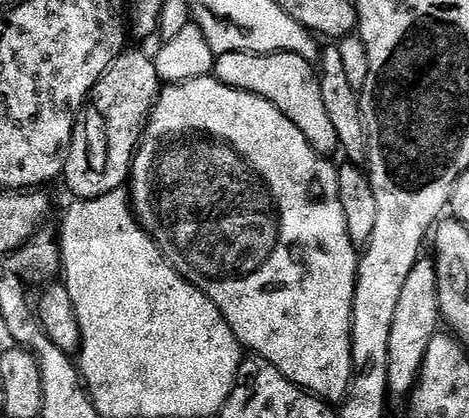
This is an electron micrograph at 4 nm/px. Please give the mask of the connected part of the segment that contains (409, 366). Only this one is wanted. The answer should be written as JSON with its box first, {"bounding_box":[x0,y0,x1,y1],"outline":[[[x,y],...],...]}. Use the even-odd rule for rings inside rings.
{"bounding_box":[388,258,442,397],"outline":[[[420,258],[404,278],[404,286],[400,289],[400,298],[396,301],[396,314],[392,317],[392,330],[388,333],[388,386],[389,395],[407,397],[418,382],[418,375],[424,362],[424,354],[428,351],[428,342],[439,335],[442,311],[438,305],[438,266],[433,259]]]}

